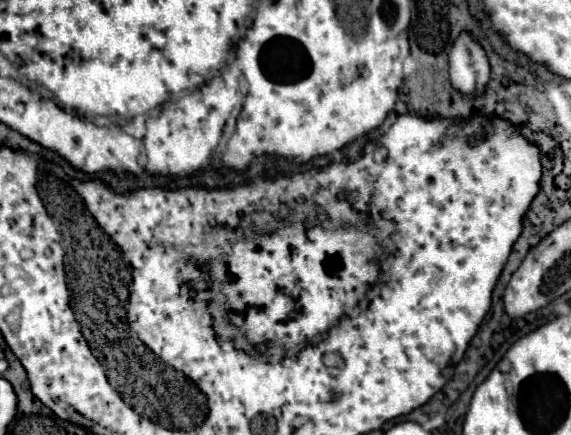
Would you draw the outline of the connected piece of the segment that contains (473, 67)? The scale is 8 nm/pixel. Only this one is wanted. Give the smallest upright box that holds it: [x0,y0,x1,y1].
[450,34,490,98]

